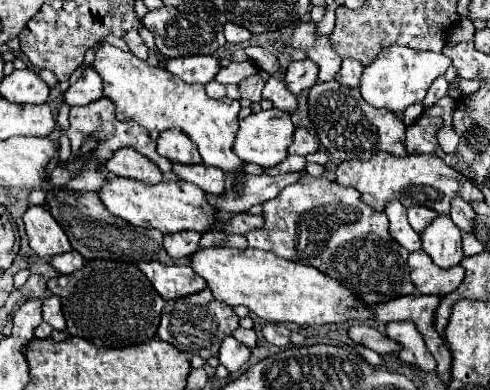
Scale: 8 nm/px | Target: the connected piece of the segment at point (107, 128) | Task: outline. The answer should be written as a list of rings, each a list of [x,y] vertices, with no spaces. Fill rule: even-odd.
[[[97,99],[95,103],[89,103],[89,105],[83,105],[83,107],[71,107],[71,113],[69,113],[69,129],[65,131],[65,135],[69,137],[71,141],[71,159],[67,161],[67,169],[71,173],[79,173],[85,165],[85,157],[79,157],[79,149],[83,145],[83,141],[87,137],[93,137],[97,139],[97,147],[91,151],[91,155],[95,157],[95,161],[103,167],[107,163],[107,159],[121,147],[131,147],[135,151],[139,151],[141,155],[145,155],[147,159],[151,159],[155,165],[159,165],[159,169],[163,173],[171,173],[171,161],[161,157],[157,151],[155,151],[155,141],[149,137],[149,133],[139,127],[137,123],[129,123],[129,121],[119,121],[115,117],[115,107],[111,103],[111,99]]]

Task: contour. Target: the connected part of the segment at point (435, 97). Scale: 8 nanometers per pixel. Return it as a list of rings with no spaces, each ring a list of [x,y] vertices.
[[[435,79],[433,85],[431,85],[431,89],[427,91],[427,97],[423,99],[425,107],[431,107],[431,105],[435,105],[441,97],[445,97],[445,95],[447,95],[447,89],[449,89],[449,83],[447,83],[445,79]]]

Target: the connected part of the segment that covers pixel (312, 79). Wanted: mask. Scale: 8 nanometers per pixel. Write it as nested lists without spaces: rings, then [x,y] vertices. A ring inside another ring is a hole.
[[[303,59],[303,61],[293,61],[287,71],[285,71],[285,87],[287,91],[291,91],[293,95],[299,95],[301,91],[313,87],[317,83],[317,65],[313,65],[313,61]]]

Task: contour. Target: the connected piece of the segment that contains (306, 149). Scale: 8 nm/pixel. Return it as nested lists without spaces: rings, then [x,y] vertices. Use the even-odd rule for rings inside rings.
[[[297,129],[295,131],[295,137],[293,137],[293,143],[289,147],[289,153],[293,155],[309,155],[309,153],[315,153],[319,149],[319,143],[317,139],[307,131],[307,129]]]

